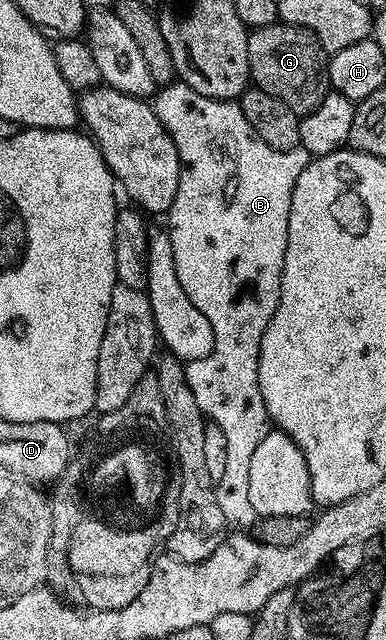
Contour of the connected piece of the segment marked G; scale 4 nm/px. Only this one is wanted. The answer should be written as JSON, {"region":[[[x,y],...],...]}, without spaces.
{"region":[[[276,24],[257,28],[247,35],[249,44],[249,68],[251,82],[269,96],[277,96],[293,112],[300,116],[313,112],[321,100],[331,90],[331,81],[327,75],[328,55],[318,40],[308,30],[299,26]]]}

